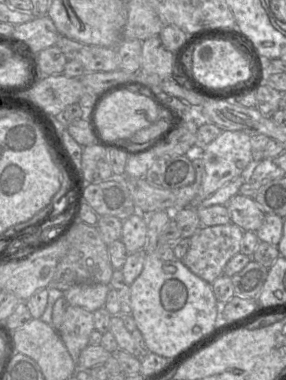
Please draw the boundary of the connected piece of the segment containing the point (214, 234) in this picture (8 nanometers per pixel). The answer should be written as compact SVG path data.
M233 223L201 227L190 237L189 249L181 261L193 274L212 284L224 274L228 261L240 253L243 234L244 231Z

